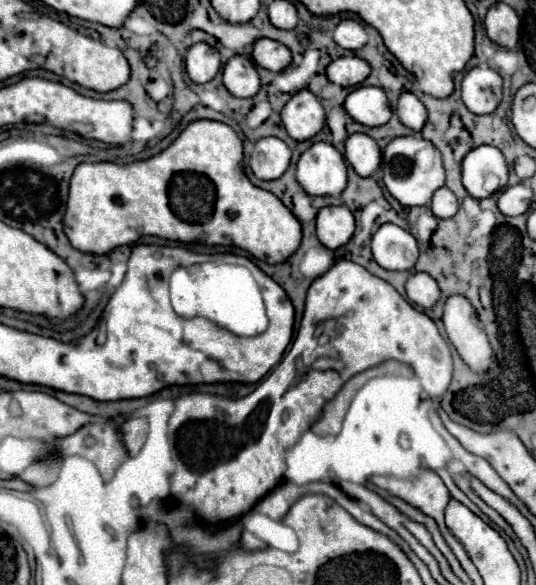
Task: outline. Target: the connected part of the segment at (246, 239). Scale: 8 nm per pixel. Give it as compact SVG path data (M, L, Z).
M204 119L192 121L168 149L146 161L130 165L80 163L70 181L64 233L78 251L92 255L106 255L116 247L136 243L140 237L156 235L174 243L202 241L208 245L240 247L270 265L284 263L302 239L300 221L290 209L276 195L254 187L244 175L242 141L234 129L226 123Z

